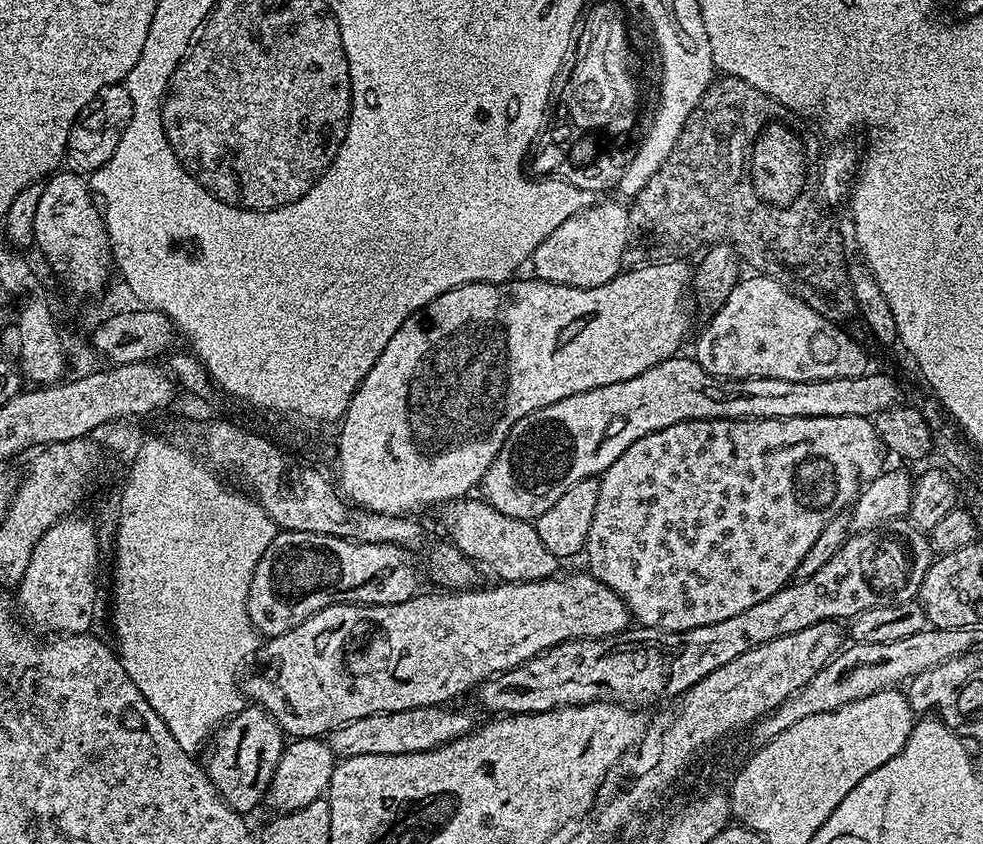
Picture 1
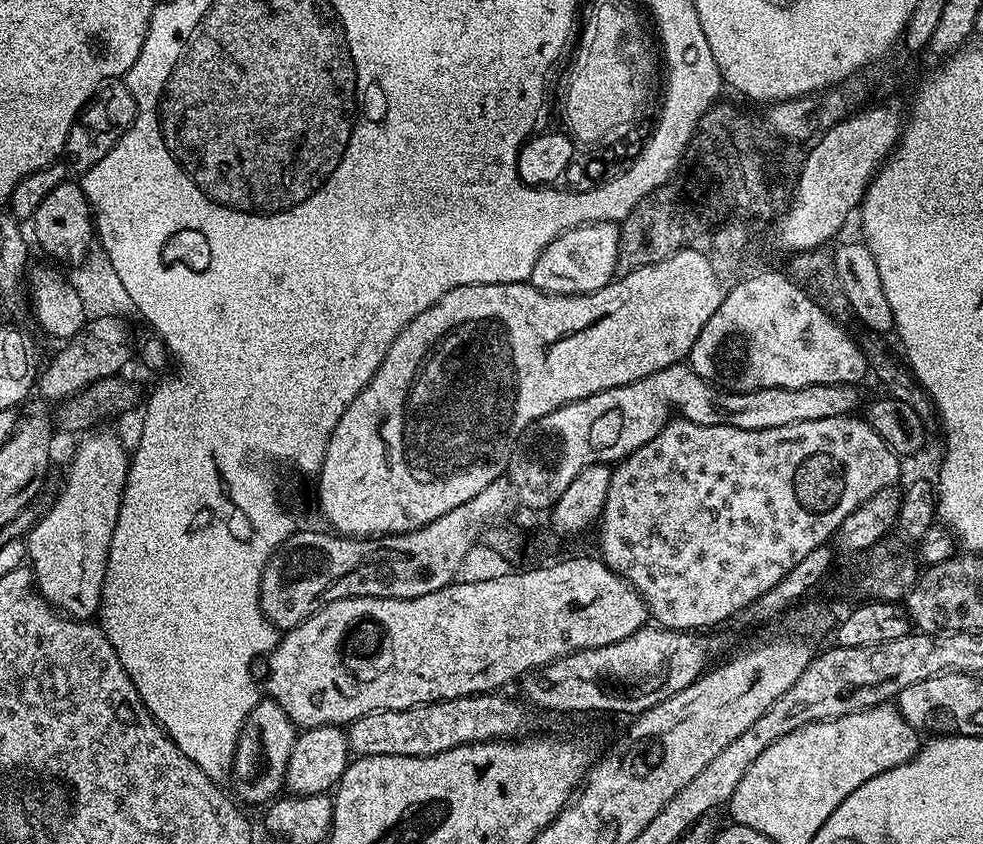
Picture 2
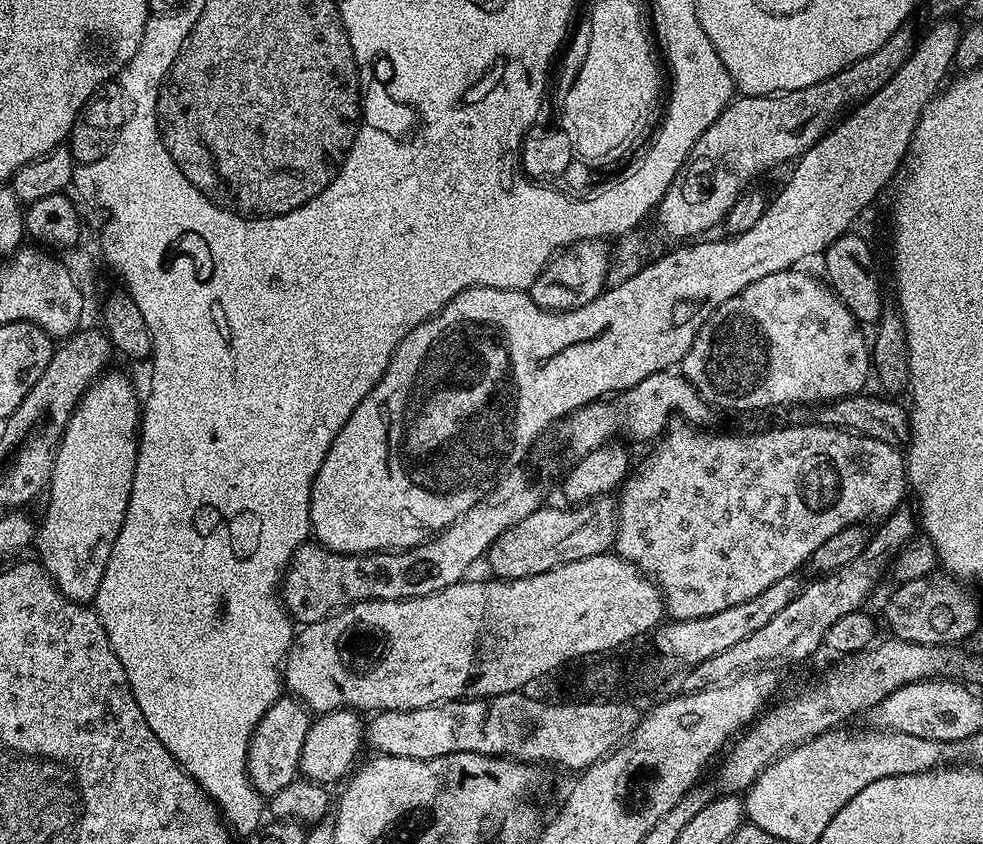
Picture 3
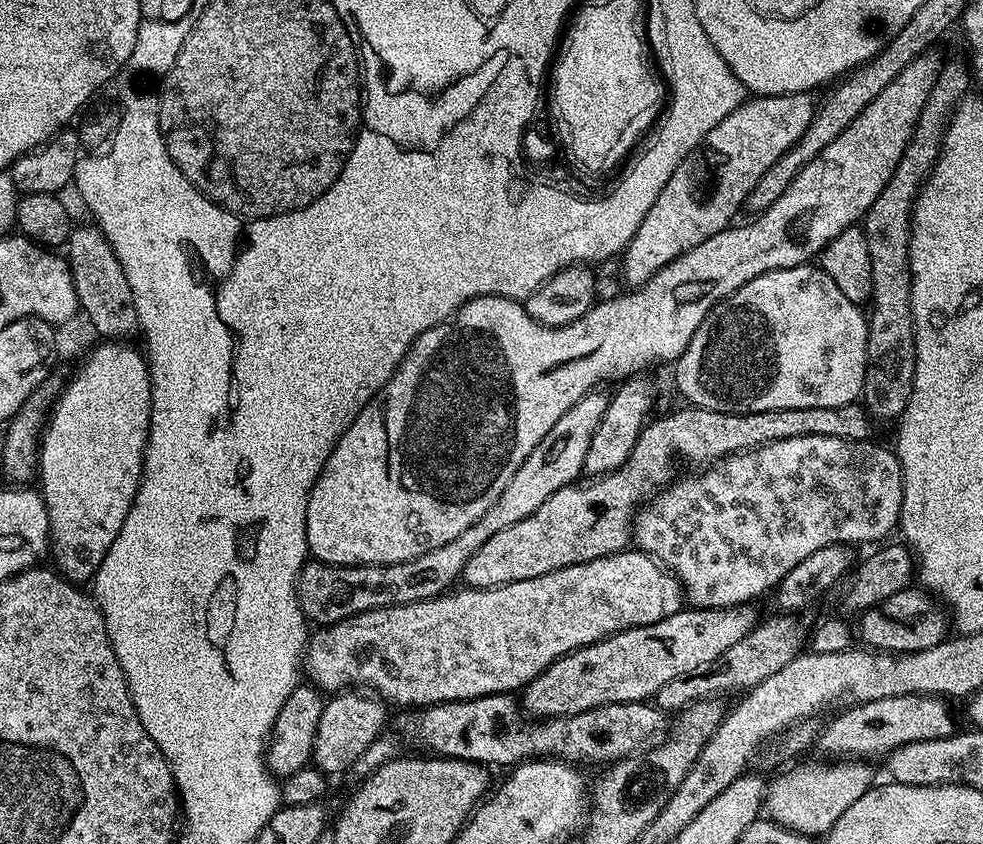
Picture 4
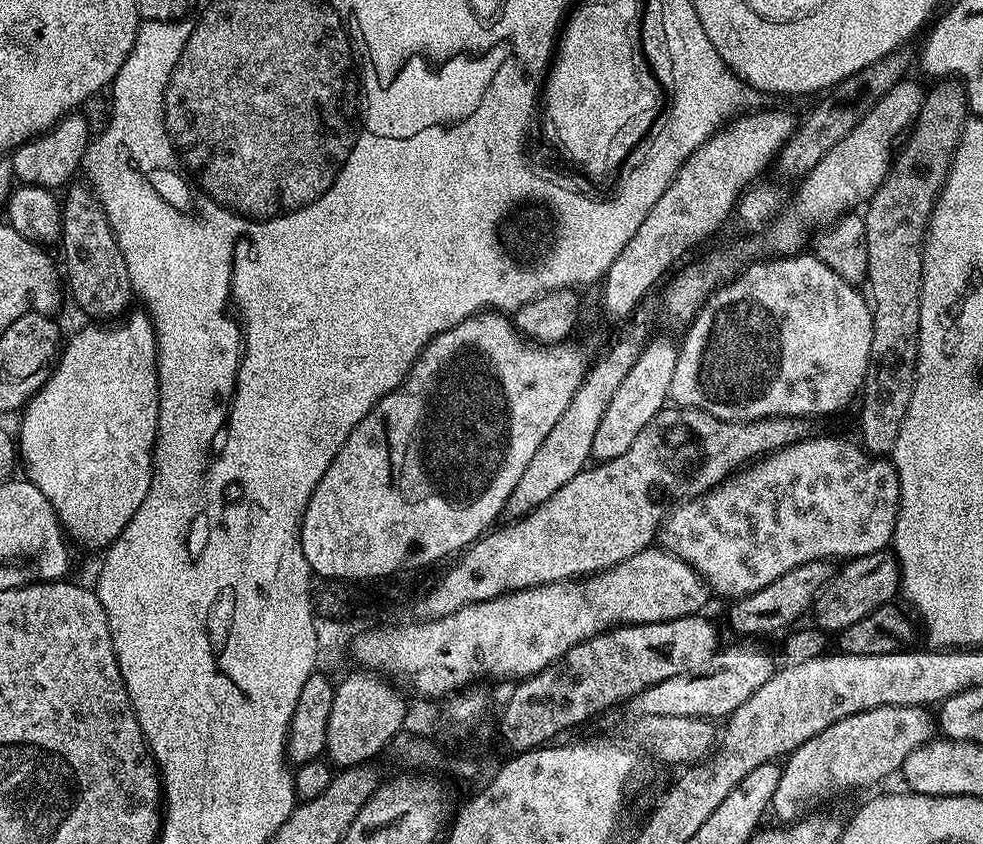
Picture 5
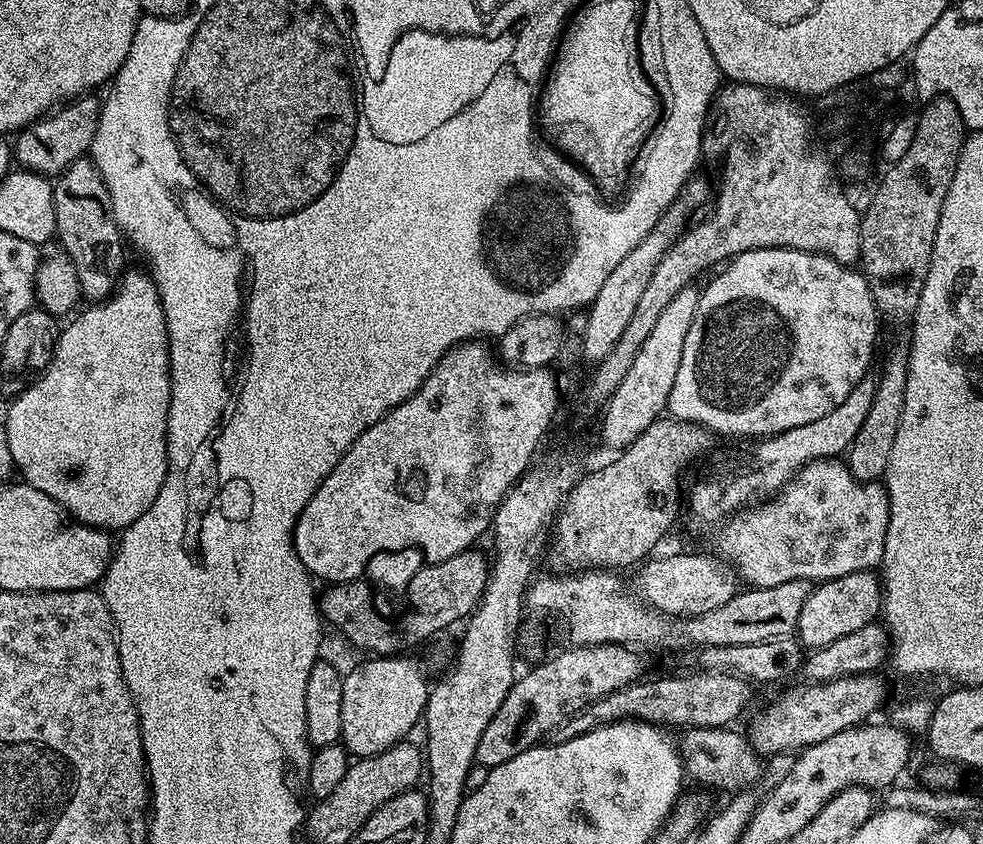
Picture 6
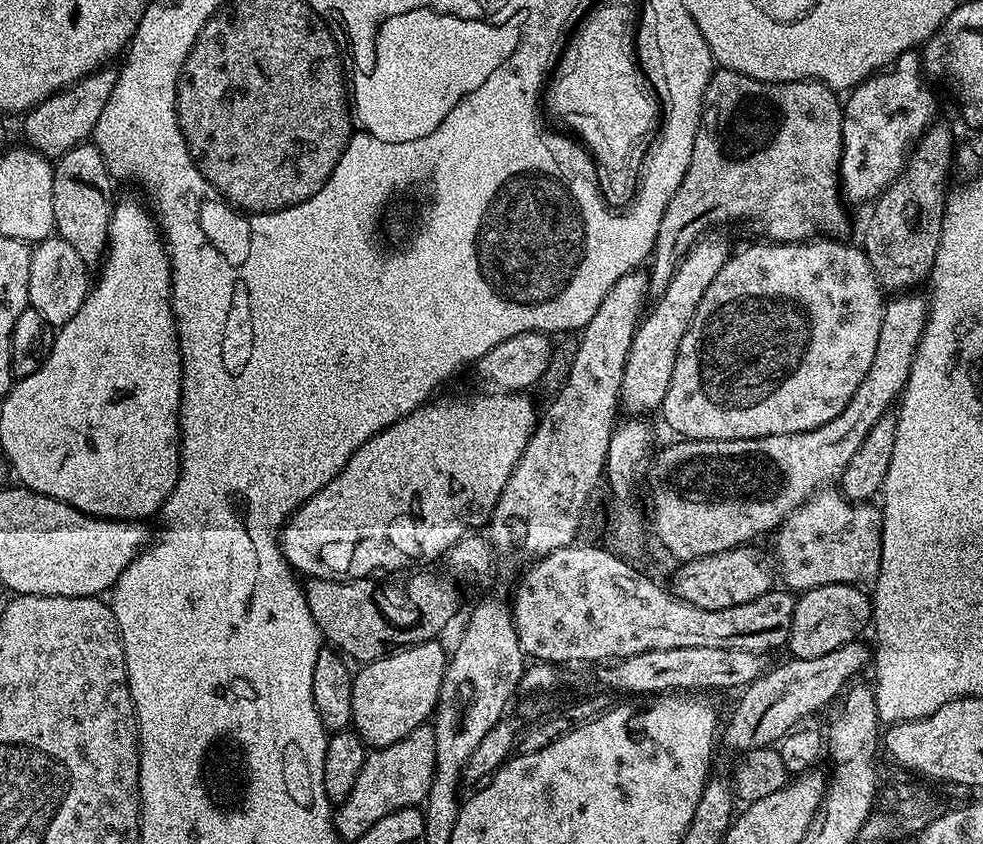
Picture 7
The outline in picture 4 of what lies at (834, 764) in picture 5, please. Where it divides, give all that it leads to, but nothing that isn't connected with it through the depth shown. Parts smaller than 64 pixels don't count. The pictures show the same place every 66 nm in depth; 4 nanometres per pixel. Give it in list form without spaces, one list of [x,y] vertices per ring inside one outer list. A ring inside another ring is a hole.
[[[895,696],[894,698],[878,698],[874,702],[853,704],[834,717],[818,736],[818,748],[828,758],[855,758],[865,762],[875,761],[875,756],[887,757],[889,752],[898,750],[910,742],[926,742],[953,735],[958,725],[948,709],[949,701],[938,696]]]

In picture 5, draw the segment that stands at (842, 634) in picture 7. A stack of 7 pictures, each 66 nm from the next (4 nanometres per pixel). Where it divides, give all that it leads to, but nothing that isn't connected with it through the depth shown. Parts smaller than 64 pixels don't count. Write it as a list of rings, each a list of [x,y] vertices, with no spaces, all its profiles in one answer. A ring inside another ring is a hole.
[[[891,551],[875,552],[847,561],[824,585],[814,605],[815,627],[828,634],[839,634],[846,626],[862,622],[874,610],[891,605],[900,590],[900,562]]]

